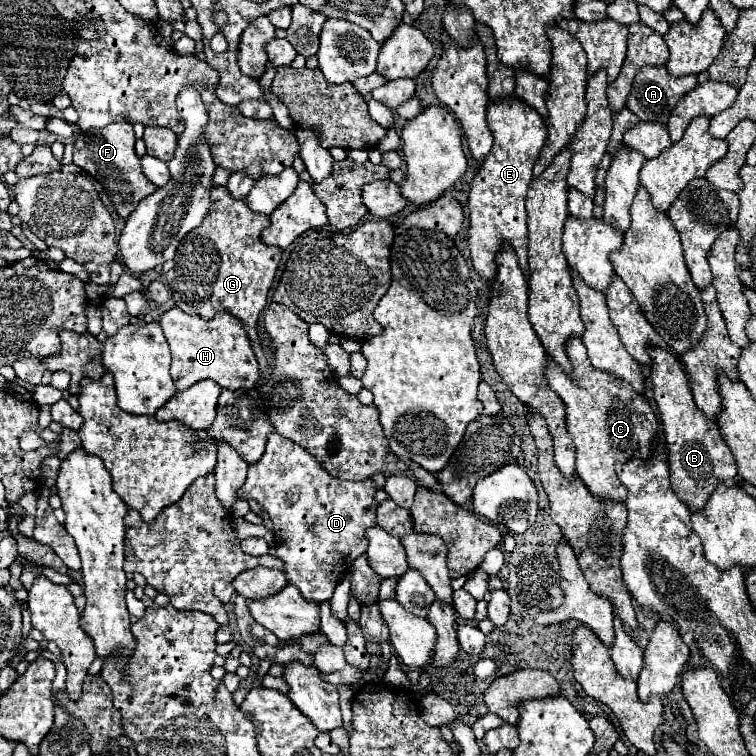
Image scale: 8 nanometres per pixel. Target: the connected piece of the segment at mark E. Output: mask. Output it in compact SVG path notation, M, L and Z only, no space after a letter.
M517 97L489 103L487 125L493 131L493 147L485 157L483 165L479 167L469 191L471 221L467 235L473 269L481 279L493 281L497 275L495 257L503 245L509 245L515 251L521 269L525 271L525 279L529 279L525 199L529 185L533 181L533 165L539 159L539 153L547 139L547 127L539 113L523 101L519 101Z

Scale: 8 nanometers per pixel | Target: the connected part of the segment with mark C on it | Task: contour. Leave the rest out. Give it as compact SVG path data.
M569 339L565 349L575 367L577 381L567 377L551 357L547 365L547 379L551 389L565 401L567 429L577 449L577 475L593 497L623 503L627 489L621 485L615 473L615 463L627 463L635 451L643 461L651 459L657 447L659 423L645 397L637 395L627 383L615 379L613 375L591 367L581 339Z

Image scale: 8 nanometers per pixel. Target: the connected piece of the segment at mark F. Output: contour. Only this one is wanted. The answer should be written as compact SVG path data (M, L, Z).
M127 119L109 123L107 127L95 129L87 133L85 137L77 137L75 141L75 151L73 151L73 163L79 165L83 171L93 175L103 189L109 193L117 215L127 219L129 213L137 207L137 203L155 191L155 185L143 175L141 171L141 161L135 155L135 133L133 133L133 123Z

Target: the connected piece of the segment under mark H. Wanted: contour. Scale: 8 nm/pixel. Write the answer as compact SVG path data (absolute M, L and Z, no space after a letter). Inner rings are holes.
M173 307L163 313L159 321L171 355L171 377L175 387L187 389L201 379L217 381L225 389L241 389L241 387L255 387L259 381L259 363L249 343L249 337L239 323L233 319L229 311L215 311L213 319L199 319L199 315L187 315L179 307Z

